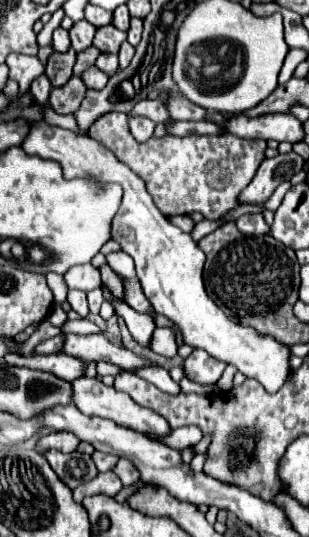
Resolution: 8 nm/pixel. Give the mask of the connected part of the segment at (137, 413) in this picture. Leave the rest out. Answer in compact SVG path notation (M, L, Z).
M84 376L84 378L72 380L70 384L72 384L72 404L82 414L86 414L86 416L98 416L98 418L108 418L108 420L114 420L116 424L120 424L124 428L130 428L130 430L136 430L136 432L144 432L144 434L146 432L152 432L152 434L170 434L170 426L168 426L168 422L160 414L156 414L156 412L152 412L148 408L138 406L136 402L130 400L128 394L118 392L118 390L106 386L102 380L98 380L98 378L86 378Z

